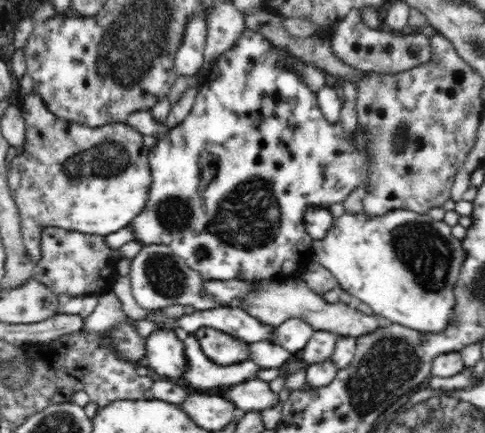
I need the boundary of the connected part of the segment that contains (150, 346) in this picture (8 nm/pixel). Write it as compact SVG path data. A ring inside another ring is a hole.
M158 329L156 332L150 333L145 340L143 366L154 369L154 372L160 376L167 376L170 380L181 382L187 371L184 341L178 339L173 329Z

